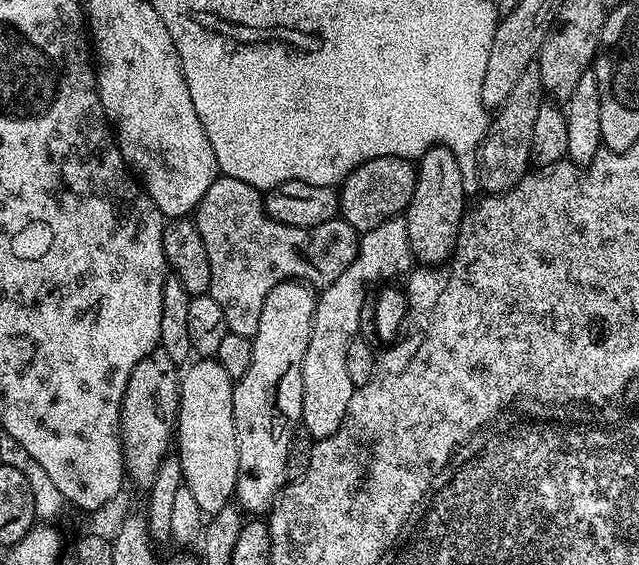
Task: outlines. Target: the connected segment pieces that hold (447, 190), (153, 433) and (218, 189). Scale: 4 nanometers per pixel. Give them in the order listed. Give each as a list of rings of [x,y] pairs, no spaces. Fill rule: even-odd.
[[[433,144],[418,157],[416,185],[406,209],[412,255],[421,265],[439,266],[456,250],[460,223],[466,211],[466,193],[458,158],[444,144]]]
[[[158,346],[138,366],[134,366],[134,374],[130,374],[130,382],[126,386],[126,394],[122,398],[120,411],[120,440],[124,444],[124,470],[129,481],[141,484],[144,490],[151,488],[154,474],[158,474],[158,466],[162,466],[162,458],[169,455],[168,443],[174,440],[176,413],[180,411],[180,377],[178,365],[166,350]]]
[[[223,174],[217,175],[210,190],[206,190],[196,208],[194,219],[198,234],[202,234],[202,242],[206,245],[206,255],[210,258],[210,286],[207,295],[212,296],[218,306],[222,306],[222,318],[226,318],[229,332],[249,338],[255,336],[258,330],[258,318],[262,318],[266,294],[270,294],[274,286],[284,280],[299,280],[309,286],[323,286],[334,282],[334,278],[338,278],[338,274],[342,274],[342,270],[346,270],[346,266],[354,262],[360,245],[356,228],[342,218],[327,220],[313,228],[286,226],[270,218],[264,208],[261,189]]]

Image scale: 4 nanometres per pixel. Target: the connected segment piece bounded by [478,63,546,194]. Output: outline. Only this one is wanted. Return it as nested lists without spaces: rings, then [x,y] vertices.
[[[537,63],[526,66],[526,71],[519,76],[510,98],[506,98],[506,102],[491,117],[484,142],[478,148],[478,175],[481,189],[485,193],[509,192],[523,178],[525,172],[529,171],[528,160],[533,159],[534,122],[538,115],[538,106],[544,103],[546,89],[539,66]]]

